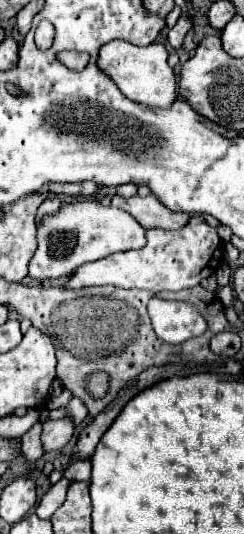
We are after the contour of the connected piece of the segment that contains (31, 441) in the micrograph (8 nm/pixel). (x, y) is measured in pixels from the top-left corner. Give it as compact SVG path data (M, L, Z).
M34 423L24 435L22 435L22 451L28 461L38 461L42 457L42 443L40 443L40 431L42 423Z

